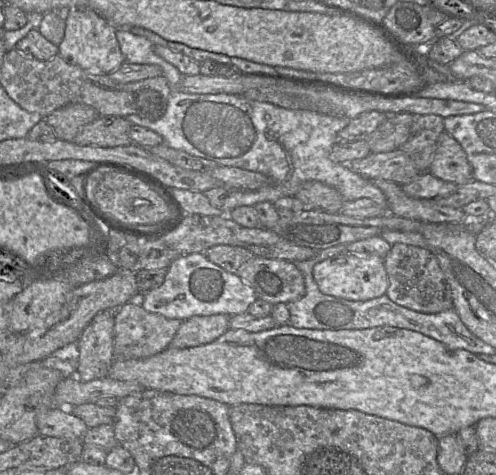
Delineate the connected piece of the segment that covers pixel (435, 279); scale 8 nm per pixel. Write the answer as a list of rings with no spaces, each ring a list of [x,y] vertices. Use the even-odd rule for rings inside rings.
[[[397,243],[384,258],[384,265],[389,281],[386,294],[394,303],[428,314],[454,309],[451,286],[428,249]]]

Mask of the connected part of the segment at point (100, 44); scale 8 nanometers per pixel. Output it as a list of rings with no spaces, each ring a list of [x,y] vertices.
[[[83,7],[66,10],[65,21],[65,34],[59,45],[59,55],[66,62],[94,75],[108,75],[125,62],[116,38],[116,27],[94,10]]]

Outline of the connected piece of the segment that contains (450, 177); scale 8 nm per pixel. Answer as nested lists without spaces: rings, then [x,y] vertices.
[[[446,131],[437,142],[428,172],[438,179],[454,184],[473,180],[472,167],[461,145]]]

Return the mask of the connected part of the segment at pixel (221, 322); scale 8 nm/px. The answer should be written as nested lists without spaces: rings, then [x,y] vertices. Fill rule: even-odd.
[[[215,314],[190,317],[181,323],[169,347],[185,349],[211,343],[229,329],[231,316]]]

